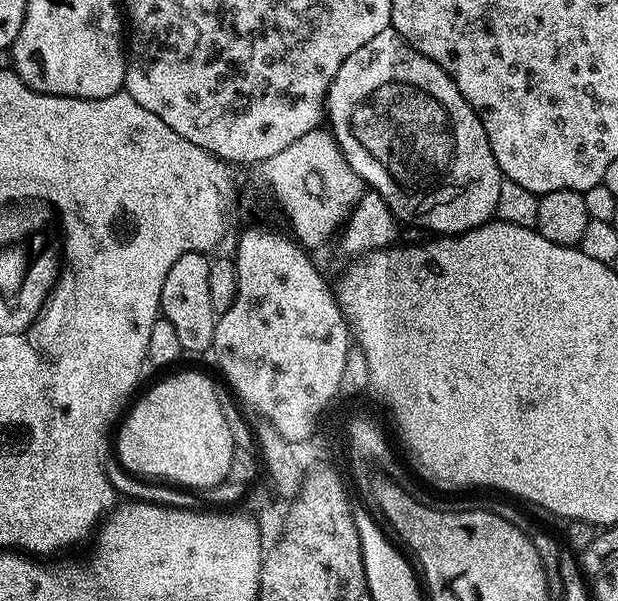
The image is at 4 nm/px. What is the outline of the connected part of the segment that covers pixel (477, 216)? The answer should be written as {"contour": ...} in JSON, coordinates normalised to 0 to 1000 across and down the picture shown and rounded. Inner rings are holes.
{"contour":[[[639,47],[618,50],[618,57],[599,63],[599,70],[592,70],[592,77],[573,83],[573,90],[566,90],[566,97],[560,97],[560,103],[553,103],[553,110],[547,110],[547,123],[540,123],[540,136],[534,136],[531,151],[528,206],[537,228],[547,236],[560,270],[566,270],[566,276],[573,276],[576,288],[589,298],[591,308],[615,323],[641,364],[655,374],[689,379],[699,389],[736,389],[759,386],[762,379],[773,379],[778,373],[791,371],[801,361],[812,295],[806,270],[799,263],[799,250],[786,230],[786,216],[780,210],[773,190],[761,176],[761,170],[754,170],[754,163],[748,163],[748,156],[741,150],[741,143],[735,143],[728,123],[722,123],[722,116],[715,116],[715,110],[696,103],[696,97],[689,97],[689,90],[676,90],[676,83],[670,83],[667,73],[652,67]]]}

